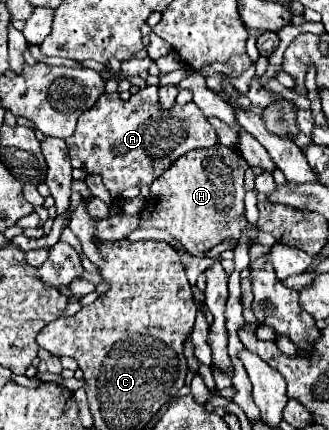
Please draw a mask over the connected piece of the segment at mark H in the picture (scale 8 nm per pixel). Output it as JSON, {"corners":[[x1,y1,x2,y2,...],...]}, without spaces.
{"corners":[[216,144,214,148,198,148,198,150,190,150,184,156,180,156,162,176,158,176,150,190,150,198,146,200,146,206,142,210,142,224,140,228,160,228,166,230,170,236,174,236,190,254,202,258,206,254,206,250,210,250,212,246,220,244,222,240,234,240,238,242,240,238,240,230,248,230,248,240,252,242,252,238,256,238,258,228,250,228,244,222,244,172,248,170,246,160,242,160,242,156,222,144]]}

